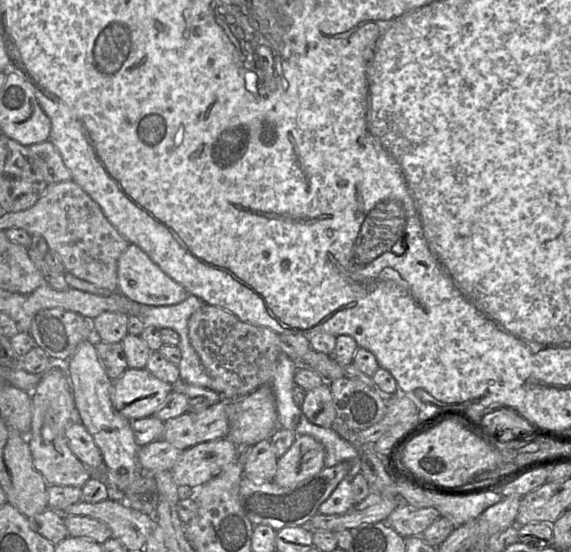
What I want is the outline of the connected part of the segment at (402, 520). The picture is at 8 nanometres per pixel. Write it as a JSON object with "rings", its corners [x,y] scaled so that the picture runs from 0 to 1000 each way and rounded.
{"rings":[[[701,913],[674,944],[701,971],[739,971],[741,964],[772,931],[762,920],[729,920],[715,913]]]}

